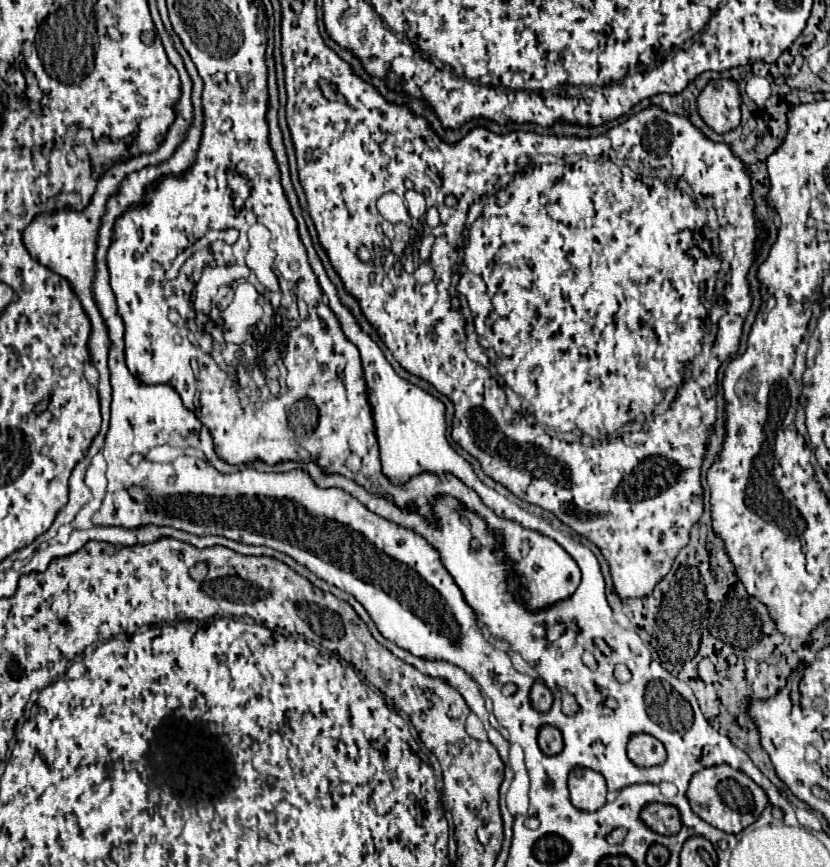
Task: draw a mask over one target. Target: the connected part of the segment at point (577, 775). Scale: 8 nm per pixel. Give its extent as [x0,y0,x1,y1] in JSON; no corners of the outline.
[568,768,606,812]

